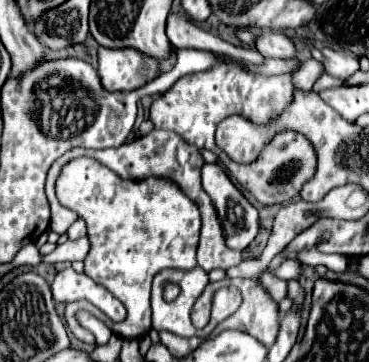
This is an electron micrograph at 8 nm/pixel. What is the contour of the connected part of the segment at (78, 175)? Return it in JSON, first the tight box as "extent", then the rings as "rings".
{"extent":[55,158,201,342],"rings":[[[75,158],[67,162],[59,172],[55,194],[63,206],[71,208],[87,222],[91,250],[85,258],[85,274],[105,286],[127,308],[127,318],[123,322],[113,322],[85,300],[71,302],[65,308],[69,330],[79,340],[93,342],[91,332],[83,330],[77,322],[77,312],[87,310],[107,322],[107,326],[123,338],[145,336],[151,330],[149,298],[155,274],[163,268],[193,270],[193,266],[197,266],[195,252],[201,230],[197,206],[181,194],[181,188],[177,188],[177,184],[169,178],[127,180],[93,158]]]}

